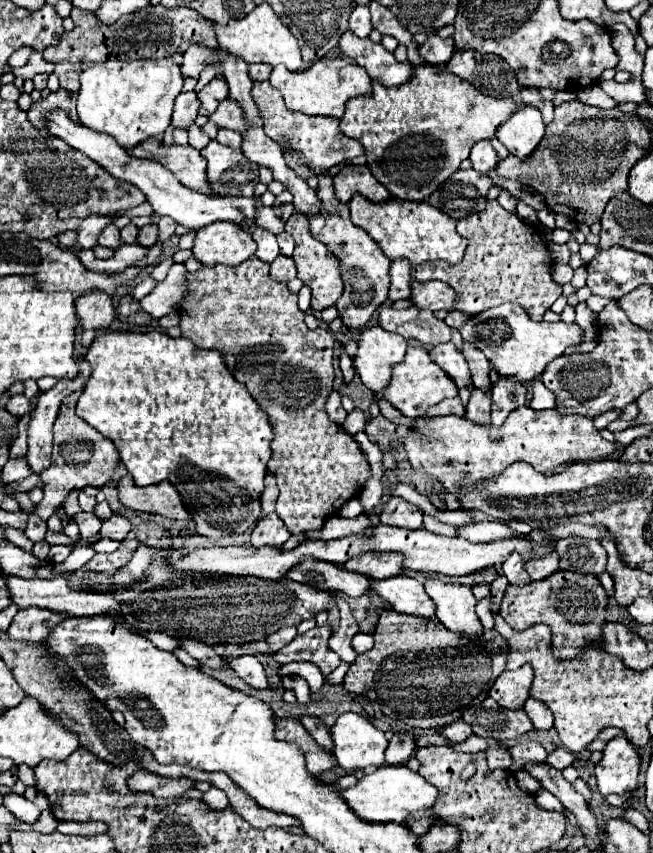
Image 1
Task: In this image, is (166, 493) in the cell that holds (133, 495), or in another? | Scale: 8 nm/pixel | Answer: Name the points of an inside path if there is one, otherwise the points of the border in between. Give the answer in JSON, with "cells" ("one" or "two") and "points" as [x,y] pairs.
{"cells":"one","points":[[150,498]]}

